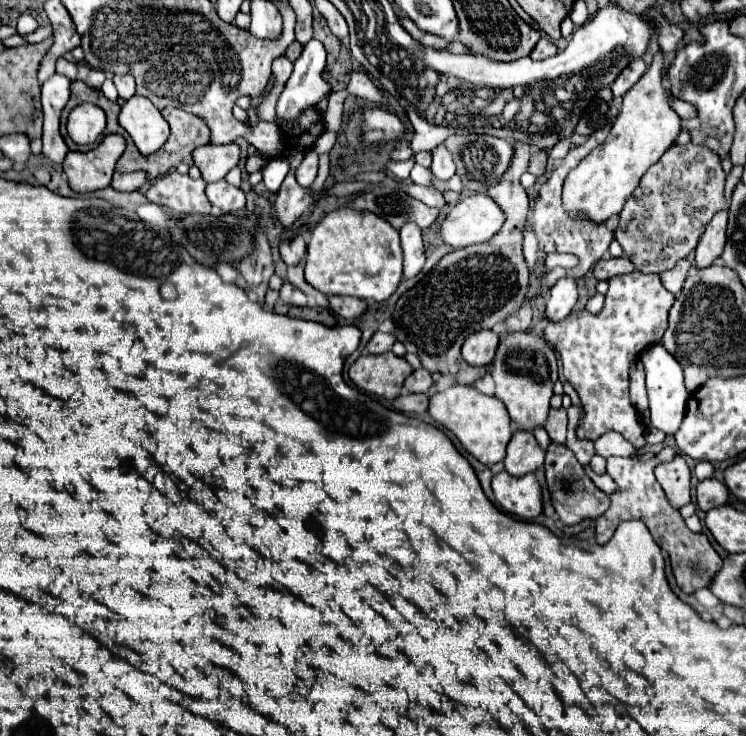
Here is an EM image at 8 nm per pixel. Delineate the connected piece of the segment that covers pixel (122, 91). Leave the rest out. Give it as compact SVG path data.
M115 75L113 81L115 81L115 87L117 87L119 97L123 101L127 101L127 99L131 99L135 95L135 81L133 81L131 75Z

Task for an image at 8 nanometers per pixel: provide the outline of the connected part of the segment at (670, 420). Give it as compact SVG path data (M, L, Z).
M661 343L651 345L649 349L643 351L641 361L645 365L645 375L647 375L647 393L649 393L649 409L651 409L651 425L665 435L675 435L679 425L683 423L685 409L687 409L687 399L689 393L683 385L683 369L677 363L673 355L665 351Z

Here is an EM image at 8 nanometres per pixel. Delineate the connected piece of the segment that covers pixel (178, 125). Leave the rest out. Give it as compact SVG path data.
M167 107L161 113L167 121L171 121L171 135L169 135L167 143L153 155L141 155L137 151L133 139L129 137L125 155L119 157L119 161L117 161L117 171L147 171L147 179L151 181L151 179L157 179L157 177L165 175L169 169L177 167L179 163L187 163L189 167L193 165L193 157L191 157L193 149L209 143L209 139L211 139L211 131L209 131L207 123L201 121L201 117L197 117L197 115L191 115L191 113L187 113L183 109L175 109L175 107Z

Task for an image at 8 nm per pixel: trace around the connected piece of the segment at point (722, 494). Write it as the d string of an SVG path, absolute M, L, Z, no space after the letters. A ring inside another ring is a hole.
M715 477L705 479L697 485L697 507L701 511L709 511L717 505L723 505L727 501L727 497L729 497L727 487L721 481L717 481Z

